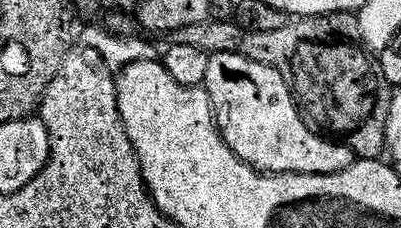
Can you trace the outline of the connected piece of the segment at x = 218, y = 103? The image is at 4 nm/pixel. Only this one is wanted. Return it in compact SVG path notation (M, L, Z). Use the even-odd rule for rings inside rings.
M215 53L210 56L207 63L207 79L203 88L209 93L213 104L213 115L221 138L227 143L227 147L231 147L231 151L239 160L247 163L258 173L266 175L279 173L327 175L328 173L347 171L347 167L353 165L355 160L353 152L346 145L340 144L311 128L310 122L297 108L293 93L287 87L283 75L279 75L279 71L275 71L271 67L263 67L263 63L255 63L243 55Z

